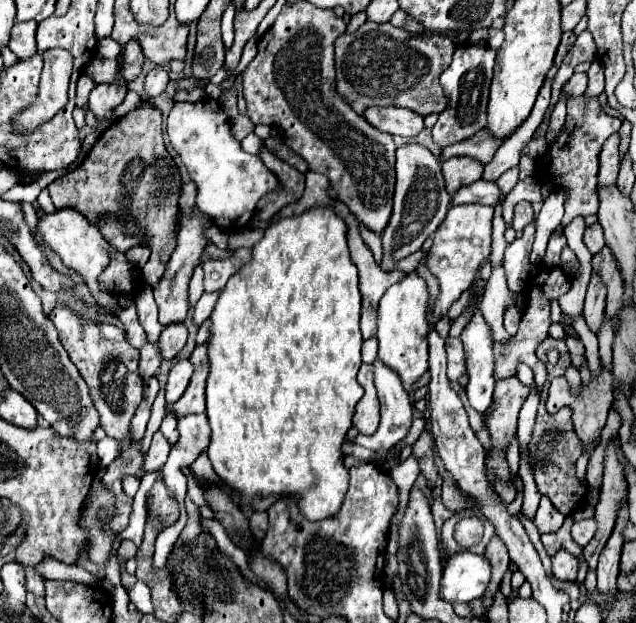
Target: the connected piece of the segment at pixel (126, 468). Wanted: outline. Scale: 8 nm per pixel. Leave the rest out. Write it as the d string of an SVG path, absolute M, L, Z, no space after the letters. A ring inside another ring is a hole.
M56 304L48 318L54 322L60 334L60 342L66 348L70 360L76 364L80 370L82 378L86 380L90 388L92 402L100 414L100 426L106 430L108 438L118 440L122 446L120 456L106 468L106 478L104 484L112 486L116 492L116 516L110 522L110 528L116 532L122 532L128 528L130 514L132 514L132 498L122 490L122 478L124 476L140 476L142 474L142 462L144 462L144 452L142 452L142 440L130 440L130 422L132 416L142 402L142 390L144 390L144 380L138 374L138 358L140 352L128 344L128 336L124 328L116 328L114 324L94 324L84 320L78 312L64 304Z

